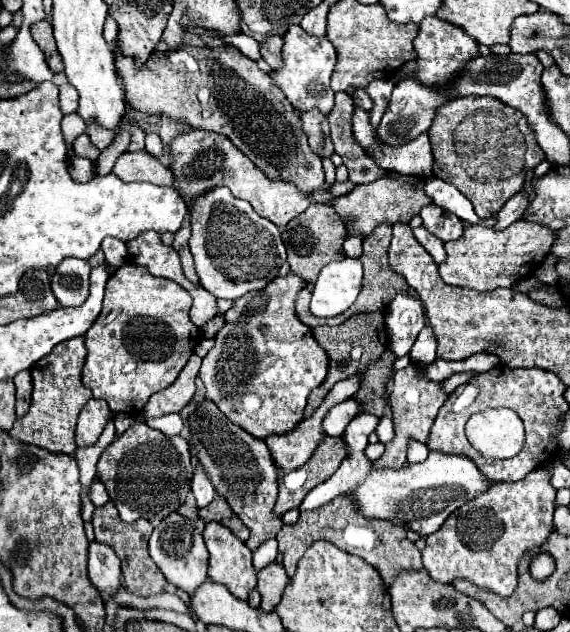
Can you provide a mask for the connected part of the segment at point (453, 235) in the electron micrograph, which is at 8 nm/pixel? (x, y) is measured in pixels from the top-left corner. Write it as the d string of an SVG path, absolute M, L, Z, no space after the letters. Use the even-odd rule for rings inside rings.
M431 204L431 206L425 206L419 214L423 218L423 226L435 234L437 238L441 238L443 242L449 242L449 240L459 240L463 236L463 230L465 230L465 222L461 218L457 218L455 214Z

